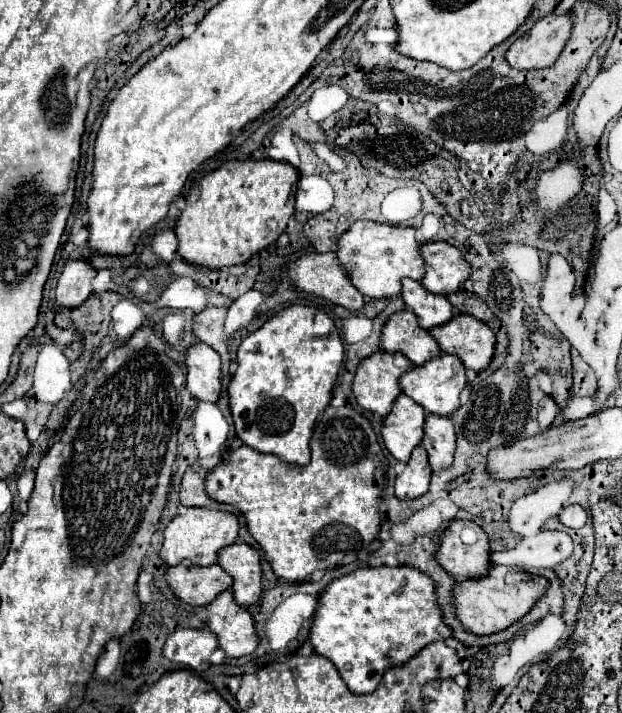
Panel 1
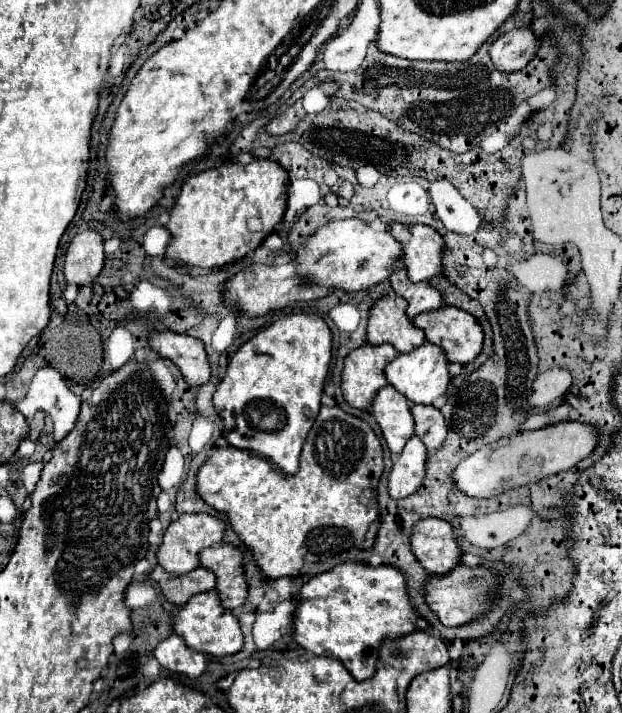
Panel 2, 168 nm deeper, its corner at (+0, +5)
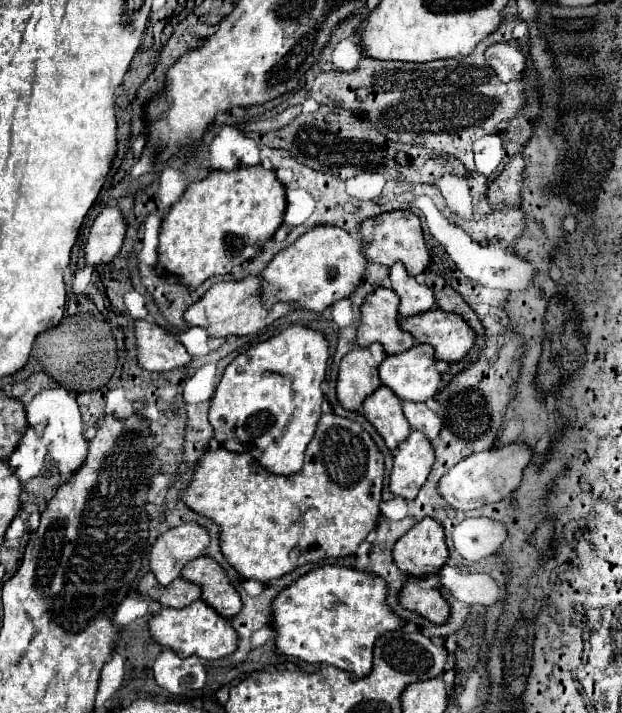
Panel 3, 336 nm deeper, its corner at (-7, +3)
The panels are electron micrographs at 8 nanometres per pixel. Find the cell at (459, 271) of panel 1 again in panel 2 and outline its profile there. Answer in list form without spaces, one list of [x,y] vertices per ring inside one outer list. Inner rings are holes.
[[[391,223],[387,231],[401,243],[407,277],[411,281],[429,281],[443,273],[443,239],[429,225],[401,225]]]

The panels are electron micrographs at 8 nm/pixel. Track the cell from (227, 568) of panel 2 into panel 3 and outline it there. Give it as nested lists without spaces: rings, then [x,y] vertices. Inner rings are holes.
[[[202,555],[190,561],[182,571],[182,579],[198,583],[202,587],[202,599],[216,609],[218,615],[230,619],[242,609],[240,593],[230,583],[226,571],[212,557]]]

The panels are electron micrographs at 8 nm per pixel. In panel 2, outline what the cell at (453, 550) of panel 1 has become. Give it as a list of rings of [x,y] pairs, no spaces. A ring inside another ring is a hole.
[[[437,517],[421,519],[413,525],[411,551],[431,575],[441,575],[459,563],[461,551],[447,521]]]

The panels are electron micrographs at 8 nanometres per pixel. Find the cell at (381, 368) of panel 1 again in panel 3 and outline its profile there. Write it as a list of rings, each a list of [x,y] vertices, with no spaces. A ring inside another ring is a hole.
[[[380,343],[370,347],[356,347],[344,355],[340,363],[336,395],[344,409],[362,411],[362,401],[374,393],[382,381],[378,377],[378,365],[386,359],[386,351]]]

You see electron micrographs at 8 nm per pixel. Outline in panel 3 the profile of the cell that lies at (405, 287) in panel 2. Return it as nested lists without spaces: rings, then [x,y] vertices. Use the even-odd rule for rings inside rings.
[[[402,263],[390,267],[390,281],[392,281],[392,289],[400,297],[398,311],[402,317],[412,317],[436,307],[432,289],[424,283],[418,283],[414,277],[410,277]]]

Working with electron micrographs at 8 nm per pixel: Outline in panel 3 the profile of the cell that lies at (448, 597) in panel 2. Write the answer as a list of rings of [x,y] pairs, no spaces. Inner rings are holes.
[[[428,575],[420,579],[410,579],[400,597],[400,605],[404,609],[416,611],[422,617],[426,617],[432,623],[446,623],[446,617],[450,617],[450,603],[440,593],[440,581],[438,575]]]

